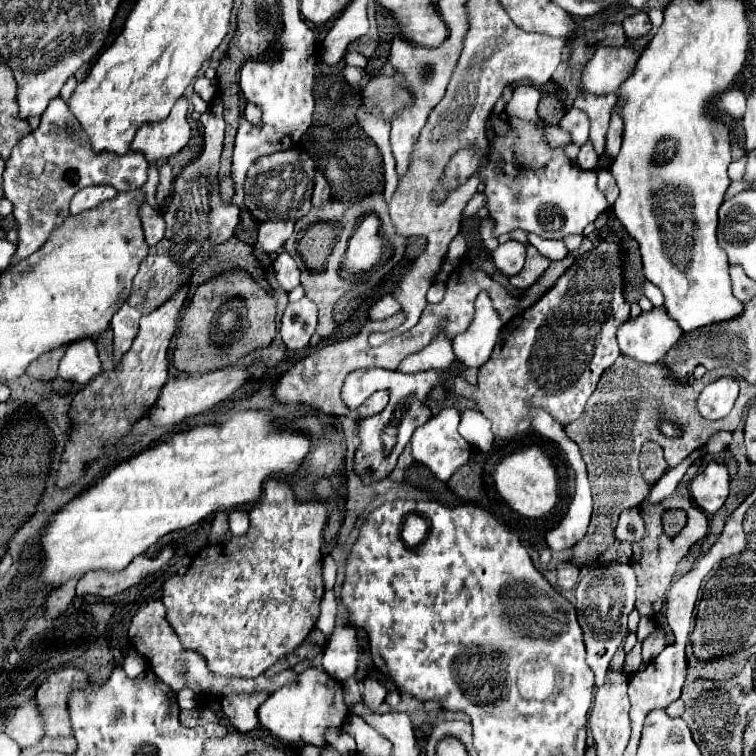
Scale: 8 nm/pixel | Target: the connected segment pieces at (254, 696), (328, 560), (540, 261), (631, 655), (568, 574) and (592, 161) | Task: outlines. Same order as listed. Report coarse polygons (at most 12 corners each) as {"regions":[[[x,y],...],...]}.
{"regions":[[[267,693],[227,695],[221,709],[231,725],[249,733]],[[331,555],[322,559],[324,589],[335,585],[337,566]],[[531,243],[527,247],[527,261],[519,275],[511,277],[511,285],[525,291],[549,267]],[[642,643],[635,647],[627,653],[623,675],[631,675],[643,662]],[[571,563],[557,567],[561,591],[575,589],[579,569]],[[589,141],[579,149],[577,165],[595,169],[597,153]]]}

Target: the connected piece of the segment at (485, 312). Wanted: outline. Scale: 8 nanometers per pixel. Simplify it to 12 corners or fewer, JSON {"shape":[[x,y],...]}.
{"shape":[[487,291],[475,299],[471,325],[453,337],[455,357],[481,367],[503,321]]}

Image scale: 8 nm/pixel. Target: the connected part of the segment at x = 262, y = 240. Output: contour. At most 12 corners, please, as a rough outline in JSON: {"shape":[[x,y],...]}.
{"shape":[[265,221],[257,247],[277,253],[293,233],[293,221]]}

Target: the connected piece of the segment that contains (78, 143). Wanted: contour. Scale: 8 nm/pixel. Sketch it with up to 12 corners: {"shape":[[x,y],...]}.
{"shape":[[63,99],[5,163],[17,251],[45,245],[87,185],[143,187],[145,155],[95,153]]}

